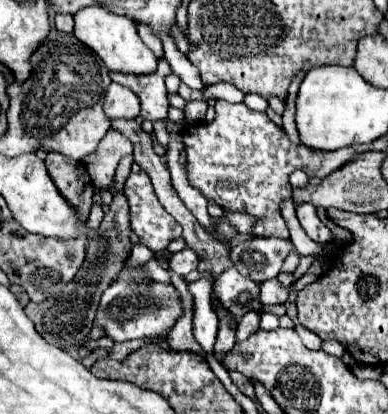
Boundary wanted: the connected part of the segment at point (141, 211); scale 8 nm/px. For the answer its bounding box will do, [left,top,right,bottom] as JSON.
[123,172,182,252]

